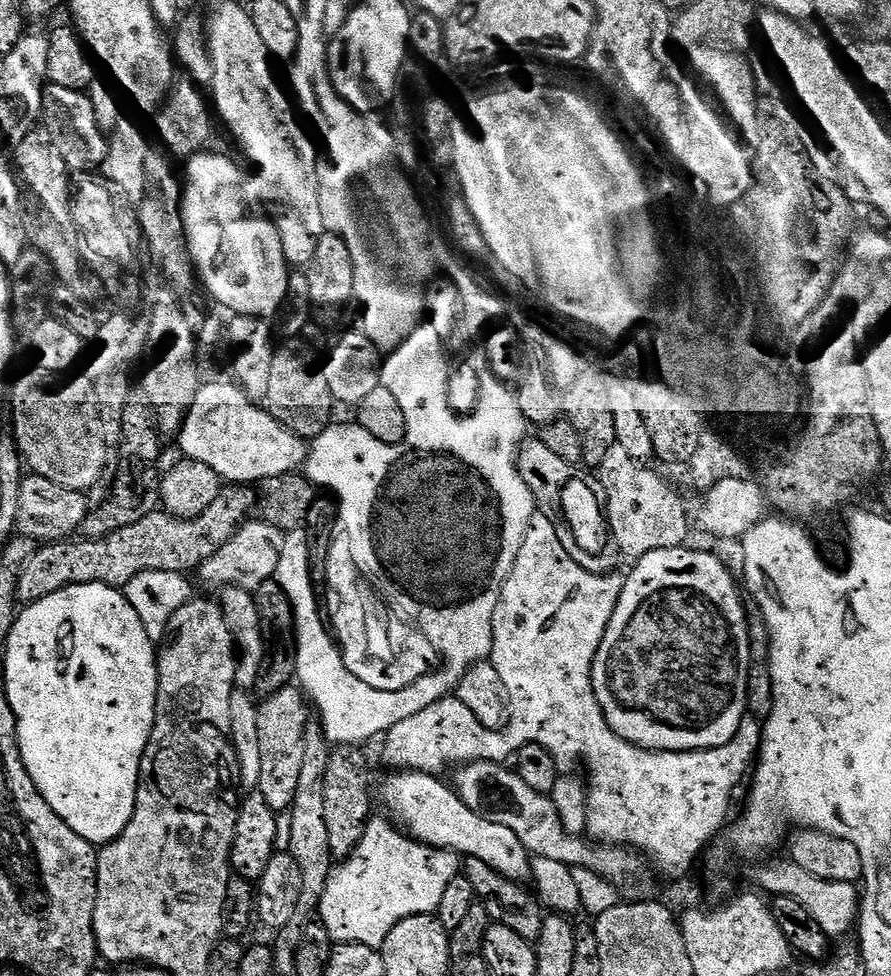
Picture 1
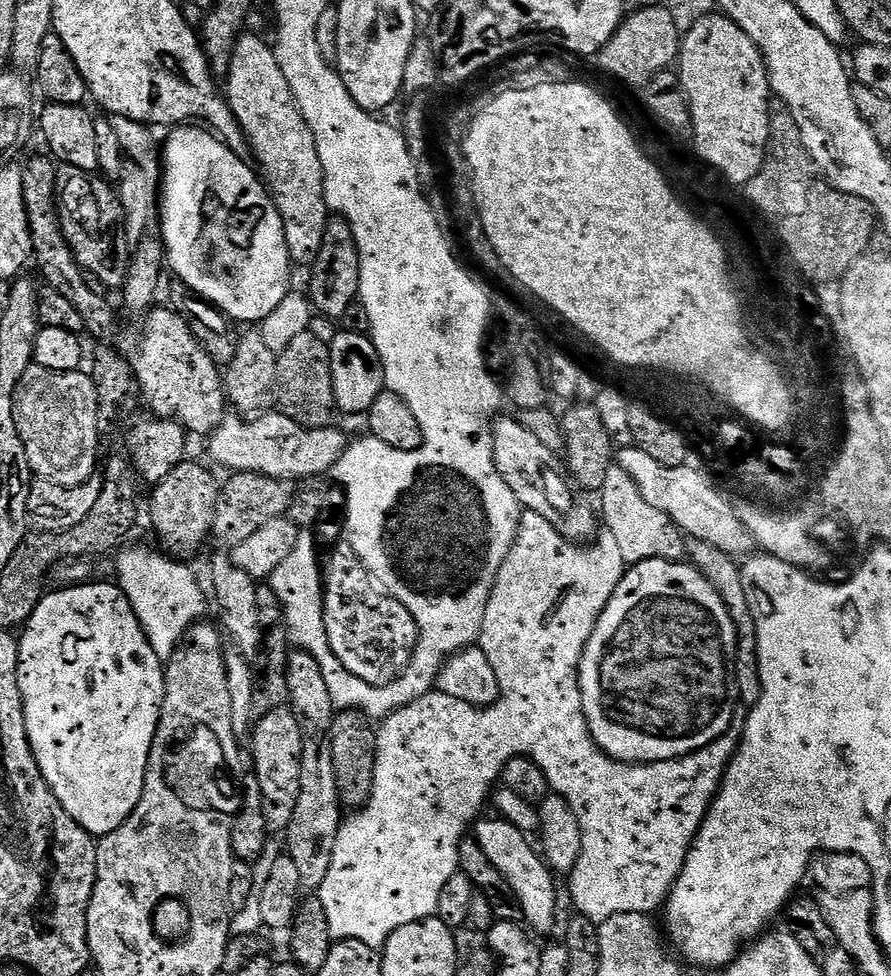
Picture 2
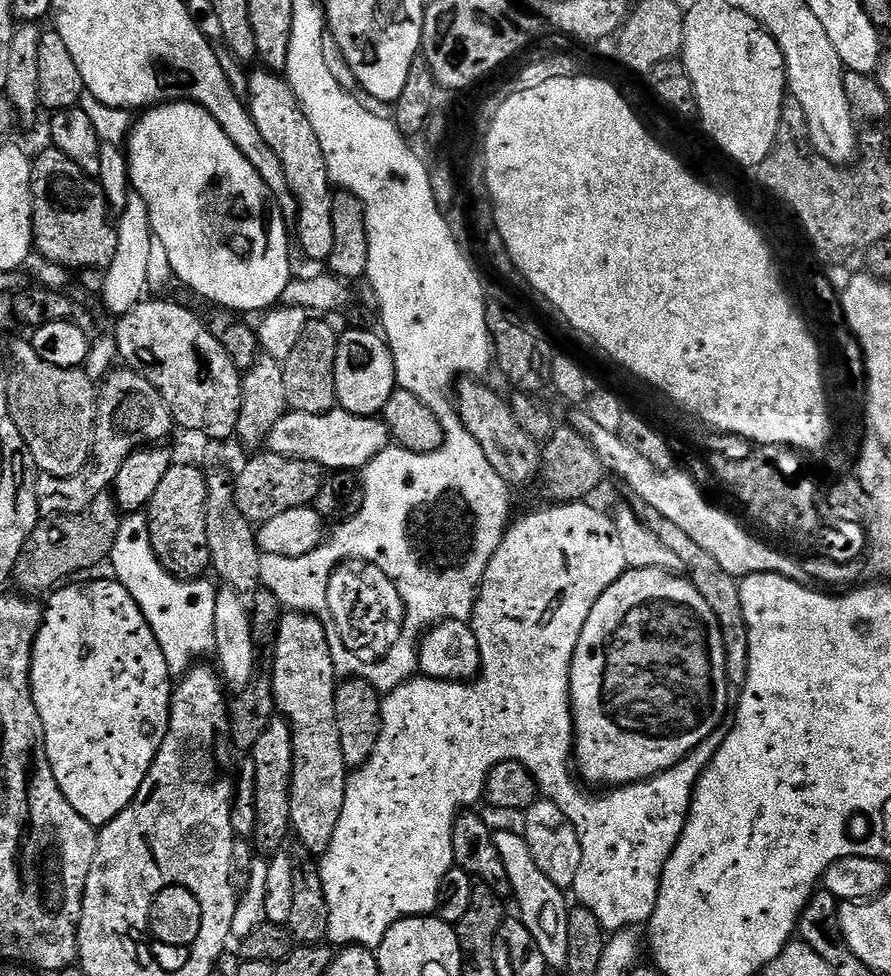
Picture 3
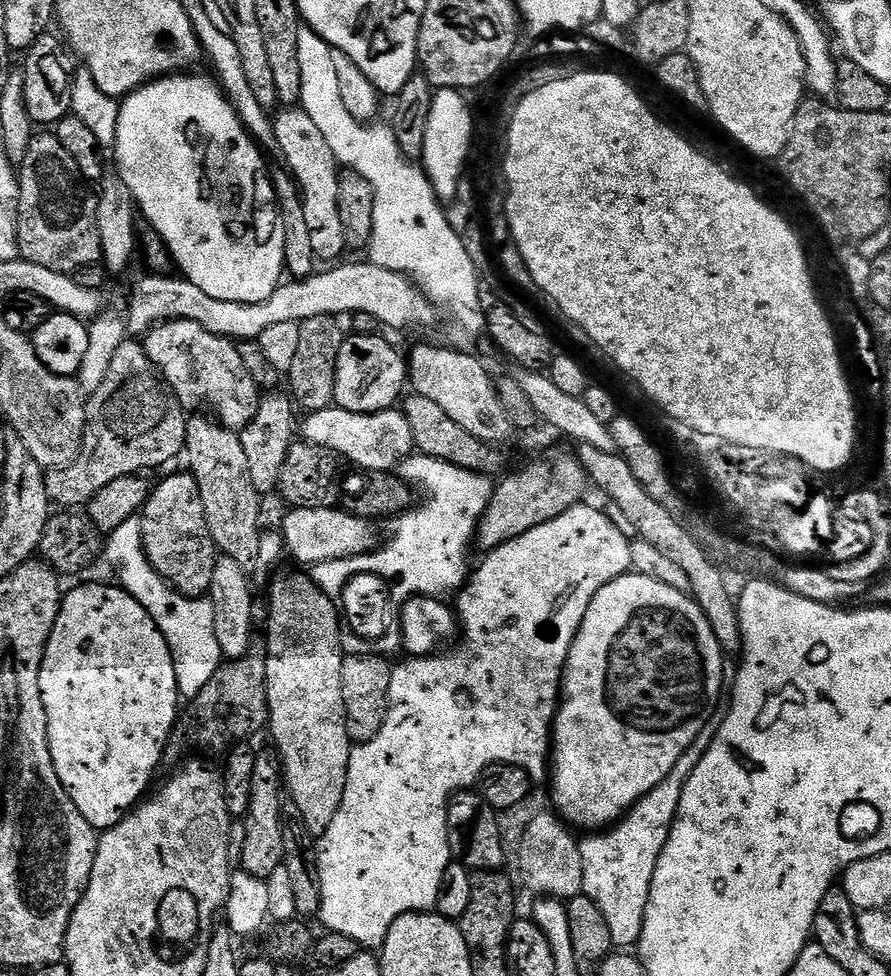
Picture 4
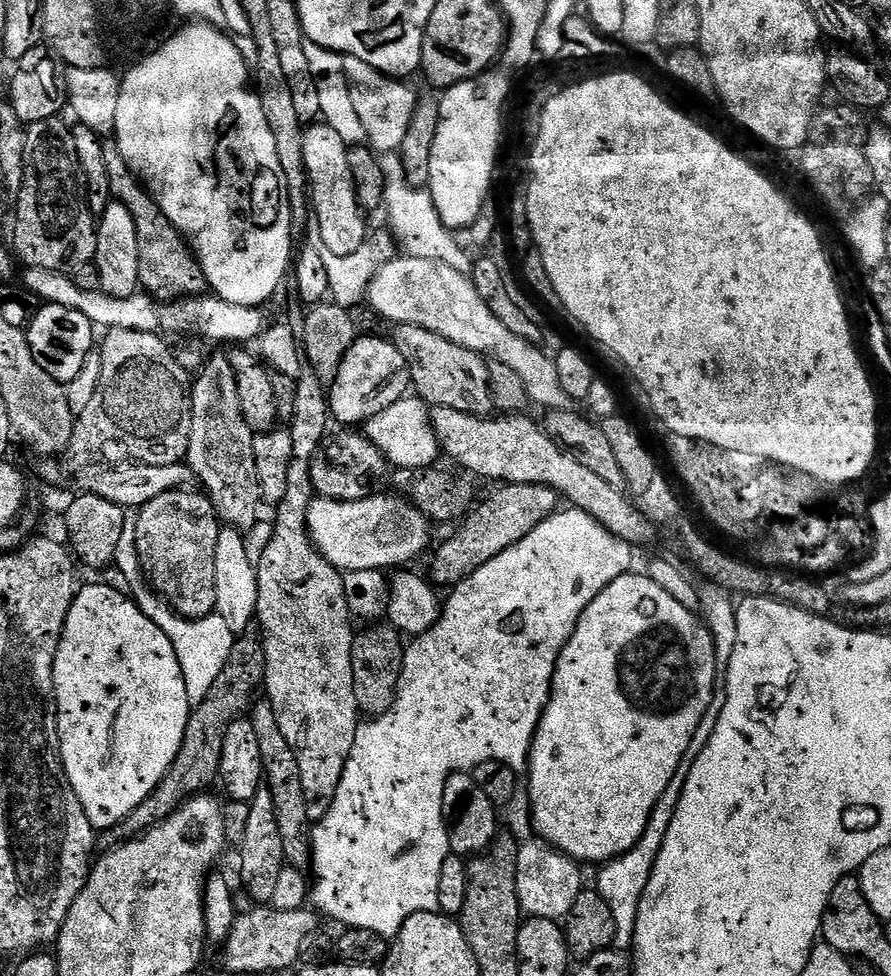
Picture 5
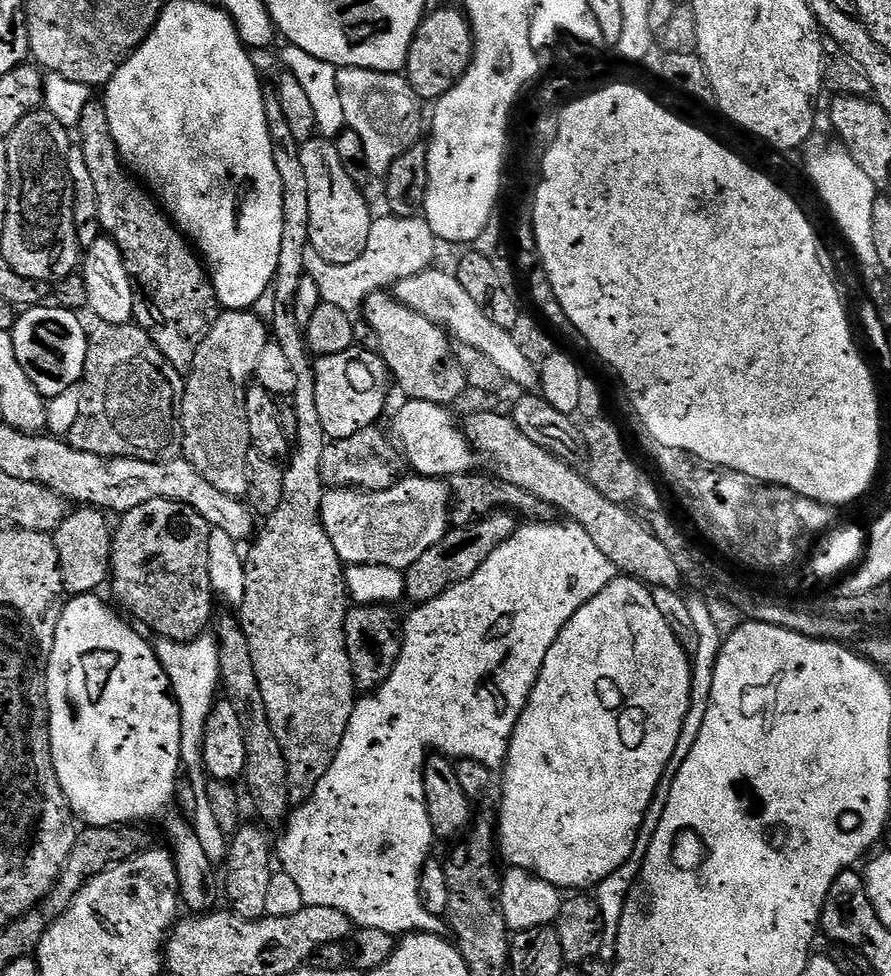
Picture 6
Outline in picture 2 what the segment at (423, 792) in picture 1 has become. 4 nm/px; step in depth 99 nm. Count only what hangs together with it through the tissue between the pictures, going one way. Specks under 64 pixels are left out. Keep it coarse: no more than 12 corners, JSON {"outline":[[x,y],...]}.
{"outline":[[510,822],[474,838],[520,899],[533,933],[556,928],[554,873]]}

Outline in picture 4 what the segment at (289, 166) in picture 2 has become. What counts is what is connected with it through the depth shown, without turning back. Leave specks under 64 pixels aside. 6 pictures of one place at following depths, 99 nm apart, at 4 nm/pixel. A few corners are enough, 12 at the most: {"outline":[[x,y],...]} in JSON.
{"outline":[[303,108],[274,134],[306,210],[320,262],[346,252],[341,169]]}

